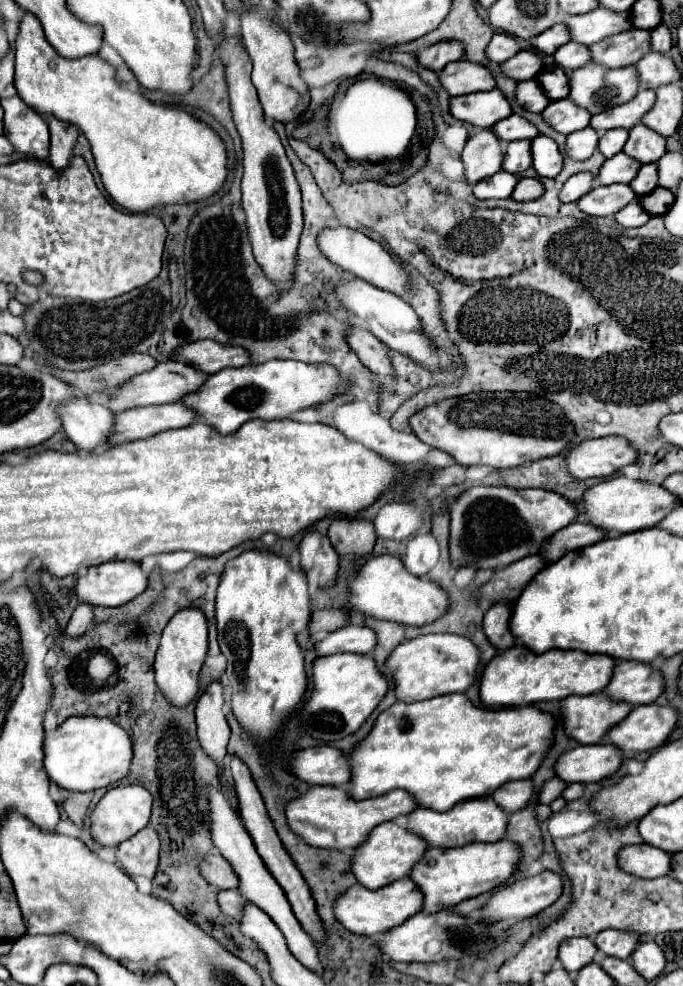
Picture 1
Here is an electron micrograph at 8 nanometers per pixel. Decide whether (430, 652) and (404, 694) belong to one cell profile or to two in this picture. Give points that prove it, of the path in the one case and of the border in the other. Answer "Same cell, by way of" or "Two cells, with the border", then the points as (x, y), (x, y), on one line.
Same cell, by way of (419, 673), (405, 684)

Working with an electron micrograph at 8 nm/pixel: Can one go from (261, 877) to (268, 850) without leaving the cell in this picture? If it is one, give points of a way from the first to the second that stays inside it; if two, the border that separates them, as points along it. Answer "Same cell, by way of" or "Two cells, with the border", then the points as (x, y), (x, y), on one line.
Two cells, with the border (248, 832), (265, 866), (285, 892)

